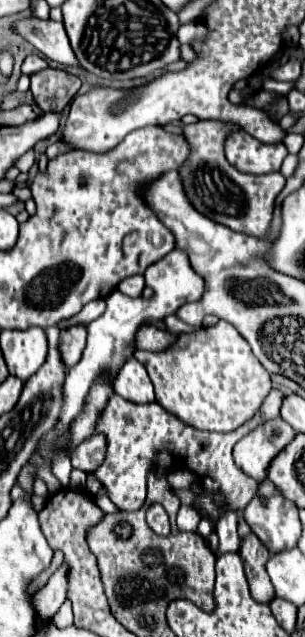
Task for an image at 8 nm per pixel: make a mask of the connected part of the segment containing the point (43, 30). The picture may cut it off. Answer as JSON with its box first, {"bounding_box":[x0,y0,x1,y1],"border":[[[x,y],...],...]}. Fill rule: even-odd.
{"bounding_box":[16,19,78,67],"border":[[[24,19],[16,23],[16,31],[48,59],[68,67],[78,65],[78,59],[74,57],[74,51],[70,47],[70,41],[66,37],[66,29],[62,23],[42,21],[42,19]]]}

